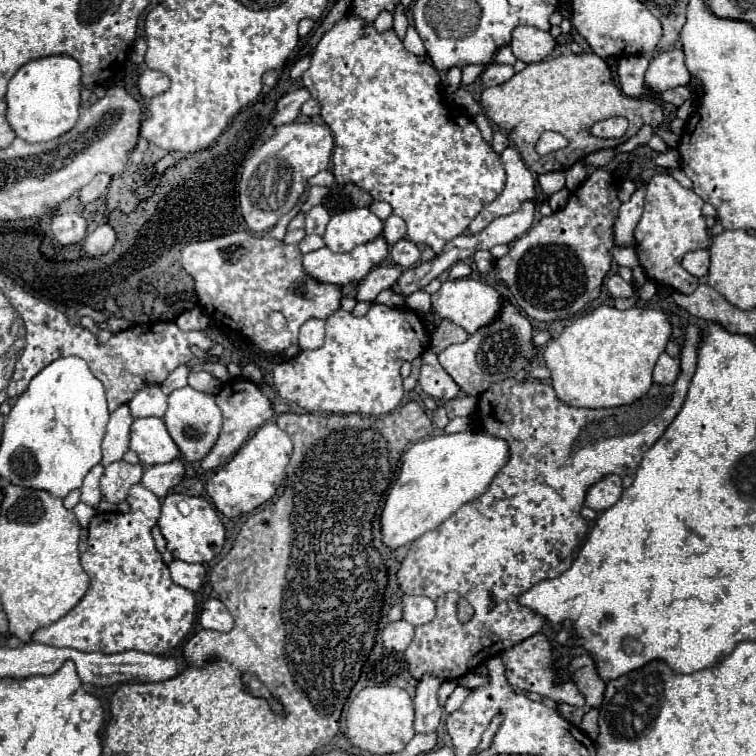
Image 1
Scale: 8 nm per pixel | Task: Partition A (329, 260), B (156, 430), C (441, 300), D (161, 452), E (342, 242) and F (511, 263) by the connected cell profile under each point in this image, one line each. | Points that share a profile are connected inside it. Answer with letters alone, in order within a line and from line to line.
A
B D
C
E
F

